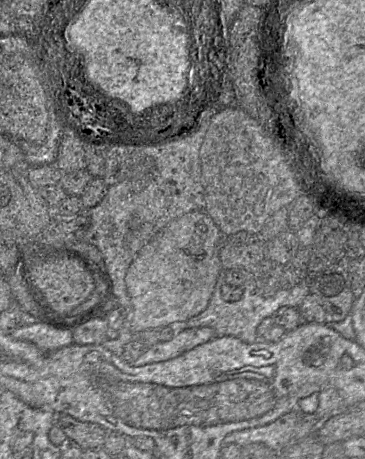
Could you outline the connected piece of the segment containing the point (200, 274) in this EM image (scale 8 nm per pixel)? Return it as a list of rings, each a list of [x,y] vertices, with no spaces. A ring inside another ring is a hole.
[[[192,211],[173,219],[136,254],[125,276],[131,310],[126,310],[126,326],[137,334],[148,329],[161,329],[171,324],[185,323],[207,307],[218,277],[223,271],[220,249],[224,236],[211,217],[203,211]]]

